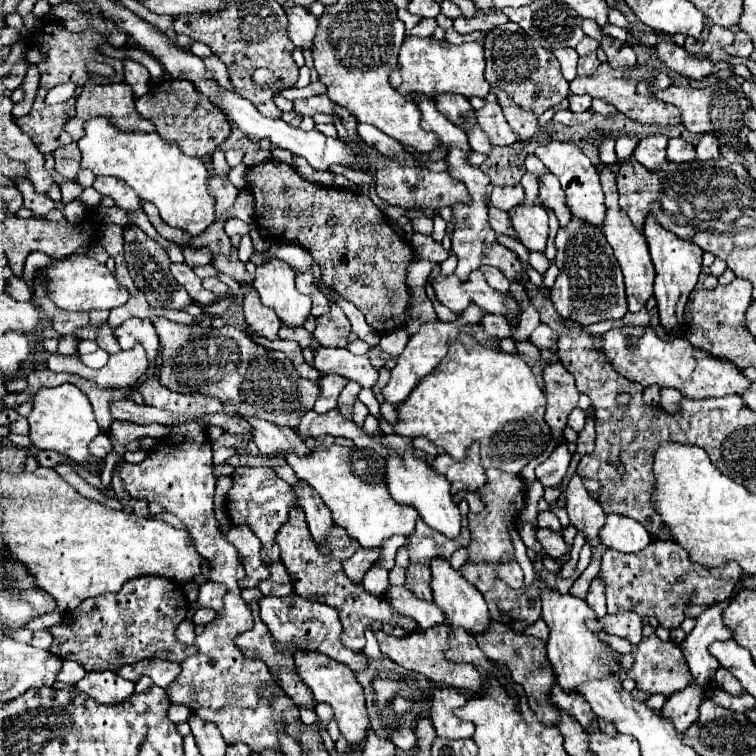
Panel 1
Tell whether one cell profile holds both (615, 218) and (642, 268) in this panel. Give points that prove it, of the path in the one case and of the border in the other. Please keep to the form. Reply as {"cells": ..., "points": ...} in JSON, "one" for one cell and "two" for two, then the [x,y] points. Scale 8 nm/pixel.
{"cells":"one","points":[[628,245]]}

